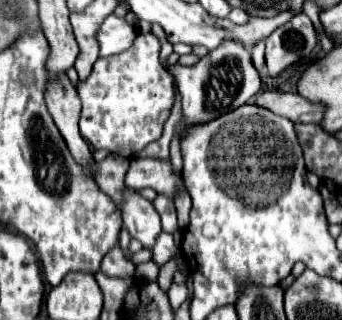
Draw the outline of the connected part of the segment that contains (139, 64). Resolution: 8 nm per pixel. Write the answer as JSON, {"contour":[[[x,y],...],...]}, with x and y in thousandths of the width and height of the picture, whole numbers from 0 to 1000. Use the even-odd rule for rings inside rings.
{"contour":[[[404,106],[386,150],[374,150],[368,163],[327,181],[287,181],[263,238],[222,269],[240,313],[234,419],[269,450],[275,469],[316,469],[322,481],[386,494],[392,469],[415,469],[427,450],[474,425],[480,381],[491,375],[509,331],[509,244],[462,188],[468,144],[474,131],[450,106]]]}

